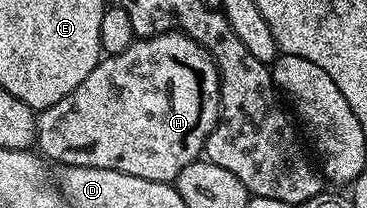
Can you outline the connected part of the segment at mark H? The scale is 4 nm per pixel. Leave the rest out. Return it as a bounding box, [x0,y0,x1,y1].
[36,32,222,183]

